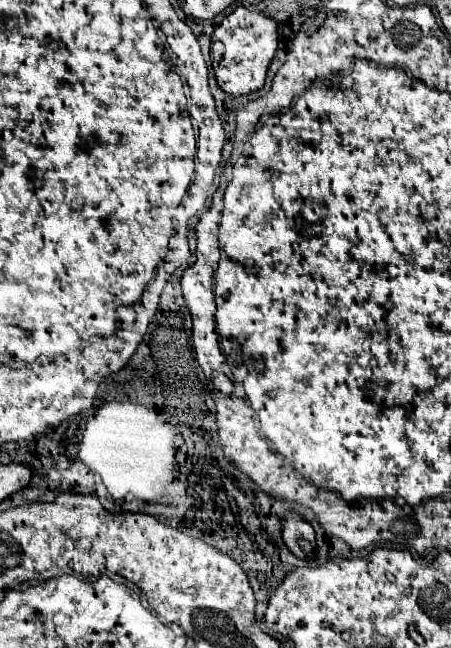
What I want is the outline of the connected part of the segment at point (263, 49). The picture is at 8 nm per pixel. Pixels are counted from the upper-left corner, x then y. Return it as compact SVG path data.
M238 6L232 14L228 14L222 24L214 30L212 40L220 40L226 46L226 54L220 62L214 62L214 76L218 86L238 98L250 92L256 92L264 86L266 70L274 58L278 44L278 26L272 18L260 12L252 12L244 6Z

